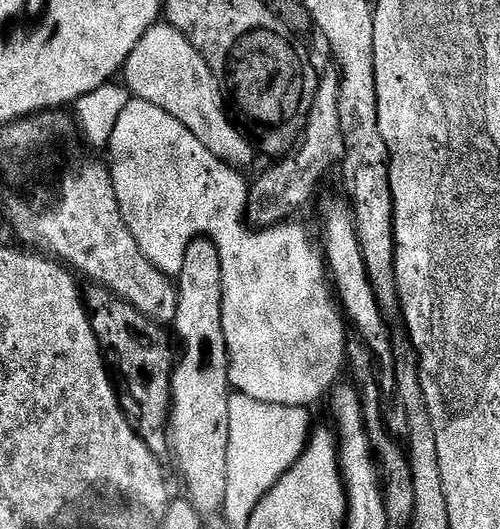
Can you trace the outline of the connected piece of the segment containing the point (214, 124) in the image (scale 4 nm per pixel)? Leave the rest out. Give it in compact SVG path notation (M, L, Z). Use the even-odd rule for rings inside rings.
M157 24L150 27L146 36L142 36L142 40L138 40L134 52L130 52L124 65L122 82L127 86L131 97L146 100L150 104L162 108L162 112L170 112L170 116L174 116L182 124L186 124L186 128L190 128L190 132L194 132L194 136L198 136L198 140L202 140L202 144L206 144L206 148L210 152L214 152L214 156L221 158L227 166L245 168L244 166L251 164L252 150L254 154L253 143L251 146L240 135L239 128L228 119L228 114L224 111L226 94L222 89L221 79L209 68L204 57L194 48L194 44L190 44L188 37L182 32L178 32L173 26Z

